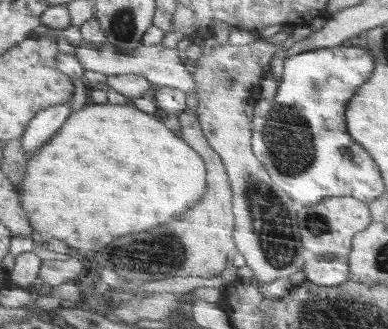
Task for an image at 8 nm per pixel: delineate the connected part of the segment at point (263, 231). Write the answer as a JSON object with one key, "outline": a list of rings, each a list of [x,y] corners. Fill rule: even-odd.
{"outline":[[[255,39],[255,42],[240,46],[228,43],[212,47],[189,64],[195,81],[196,113],[201,130],[210,147],[221,159],[226,159],[226,171],[230,171],[230,179],[234,179],[233,215],[238,215],[238,251],[254,272],[251,282],[257,287],[258,283],[289,277],[316,258],[301,239],[298,206],[270,179],[264,164],[252,155],[253,149],[250,149],[250,133],[253,131],[246,115],[246,103],[250,99],[250,89],[262,81],[266,71],[271,71],[270,61],[274,53],[274,44]]]}

